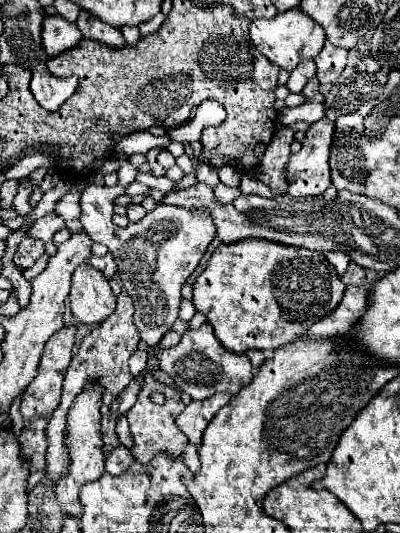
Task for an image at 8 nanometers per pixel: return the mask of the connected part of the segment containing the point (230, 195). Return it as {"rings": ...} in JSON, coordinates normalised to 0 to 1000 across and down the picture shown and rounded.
{"rings":[[[543,347],[538,351],[538,370],[553,381],[578,381],[603,366],[603,351],[568,351],[568,347]]]}

